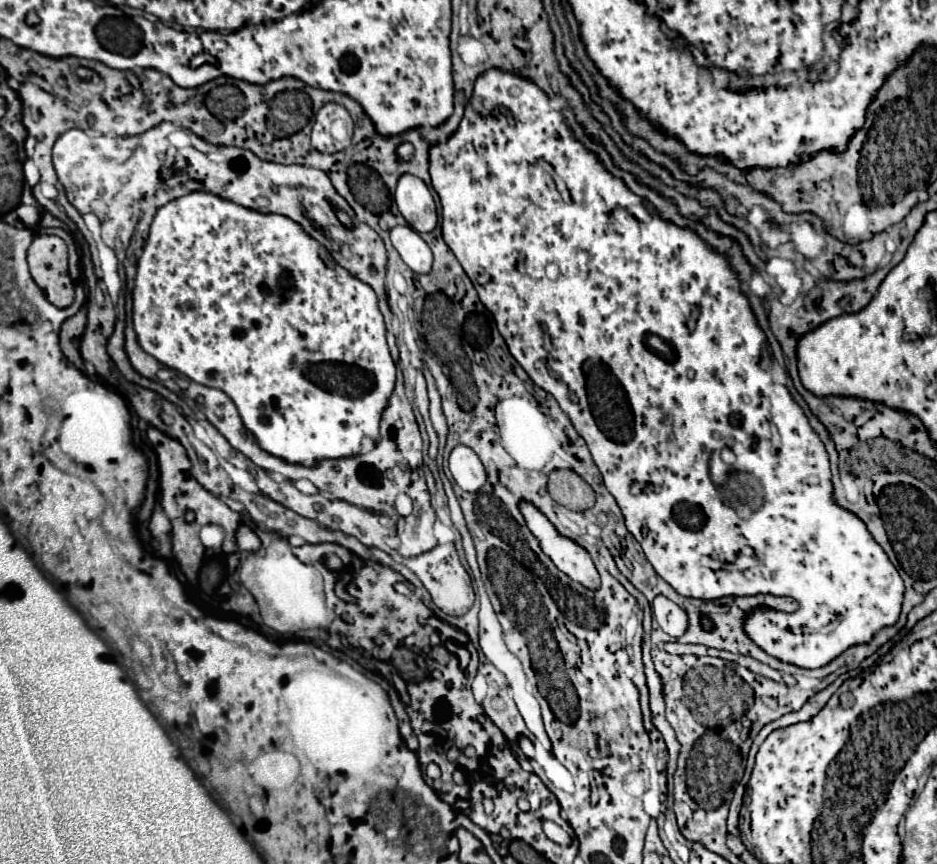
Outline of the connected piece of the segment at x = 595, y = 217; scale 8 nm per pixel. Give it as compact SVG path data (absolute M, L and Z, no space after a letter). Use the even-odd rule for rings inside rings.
M487 69L487 71L485 71L485 73L481 73L481 75L479 75L479 77L477 77L477 81L475 81L475 95L479 95L479 97L483 97L483 99L485 99L485 109L487 109L487 111L489 111L489 115L481 115L481 113L477 113L477 111L473 111L473 107L471 107L471 103L469 103L469 105L467 105L467 107L465 107L465 117L463 117L463 119L461 119L461 123L459 123L459 127L457 127L457 131L455 131L455 133L453 133L453 135L451 135L451 137L449 137L449 139L447 139L447 141L443 141L443 143L437 143L437 145L431 145L431 149L429 149L429 175L431 175L431 181L433 181L433 189L435 189L435 191L437 191L437 195L439 195L439 199L441 199L441 205L443 205L443 223L441 223L441 229L443 229L443 239L445 239L445 243L447 243L447 245L449 245L449 249L451 249L451 251L453 251L453 253L455 253L455 257L457 257L457 261L459 261L459 263L461 263L461 267L463 267L463 271L465 271L465 273L467 273L467 275L469 275L469 277L471 277L471 279L475 279L475 277L479 277L479 275L481 275L481 273L487 273L487 275L491 275L491 283L485 283L485 285L481 285L481 283L473 283L473 285L475 285L475 289L477 289L477 293L479 293L479 299L481 299L481 303L483 303L483 305L485 305L485 307L487 307L487 309L489 309L489 311L491 311L491 315L493 315L493 319L495 319L495 323L497 323L497 329L499 329L499 333L501 333L501 337L503 337L503 339L505 339L505 343L507 343L507 347L509 347L509 351L511 351L511 355L513 355L513 357L515 357L515 359L517 359L517 361L519 361L519 365L521 365L521 367L523 367L523 369L525 369L525 373L527 373L527 375L529 375L529 377L531 377L531 379L533 379L533 381L535 381L535 383L537 383L537 385L539 385L539 387L541 387L541 389L545 389L545 391L547 391L547 393L551 393L551 395L553 395L553 397L555 397L555 399L557 399L557 403L559 403L559 405L561 405L561 409L563 409L563 411L565 411L565 413L567 413L567 417L569 417L569 419L571 419L571 423L573 423L573 427L575 427L575 429L577 429L577 433L579 433L579 435L581 435L581 437L583 437L583 439L585 439L585 443L587 443L587 447L589 447L589 451L591 451L591 455L593 455L593 461L595 461L595 465L597 465L597 467L599 467L599 471L601 471L601 475L603 475L603 483L605 483L605 487L607 487L607 489L609 489L609 493L611 493L611 495L613 495L613 497L615 497L615 501L617 501L617 505L619 505L619 507L621 507L621 511L623 511L623 517L625 517L625 525L627 525L627 529L629 529L629 533L631 533L631 535L633 535L633 537L635 537L635 539L637 539L637 541L639 541L639 543L641 543L641 547L643 547L643 551L645 551L645 557L647 557L647 559L649 559L649 563L651 563L651 565L653 565L653 569L655 569L655 571L657 571L657 575L659 575L659 577L663 577L663 579L665 579L665 581L667 581L667 583L669 583L669 585L671 585L671 587L673 587L673 589L675 589L675 591L677 591L677 593L679 593L679 595L683 595L683 597L693 597L693 599L705 599L705 601L711 601L711 599L719 599L719 597L725 597L725 595L755 595L755 593L773 593L773 595L777 595L777 597L783 597L783 595L787 595L787 597L793 597L793 599L795 599L795 601L797 601L797 603L799 603L799 609L797 609L797 611L795 611L795 613L779 613L779 611L773 611L773 609L761 609L761 613L753 613L753 615L751 615L751 617L749 617L749 619L747 619L747 633L749 633L749 635L751 635L751 639L753 639L753 641L755 641L755 643L757 643L757 645L759 645L759 647L761 647L761 649L763 649L763 651L767 651L767 653L769 653L769 655L773 655L773 657L777 657L777 659L781 659L781 661L785 661L785 663L793 663L793 665L797 665L797 667L807 667L807 669L817 669L817 667L823 667L823 665L827 665L827 663L829 663L829 661L833 661L833 659L835 659L835 657L839 657L839 655L841 655L841 653L843 653L843 651L845 651L845 649L849 649L849 647L853 647L853 645L865 645L865 643L869 643L869 641L871 641L871 639L873 639L873 635L875 635L875 633L877 633L877 631L881 631L881 629L883 629L883 627L891 627L891 625L895 625L895 623L897 623L897 619L899 619L899 613L901 613L901 605L903 605L903 595L905 595L905 585L903 585L903 579L901 579L901 575L899 575L899 571L897 571L897 569L895 569L895 567L893 567L893 563L891 563L891 561L889 561L889 557L887 557L887 553L885 553L885 551L883 551L883 549L881 549L881 547L879 547L879 543L877 543L877 541L875 541L875 539L873 539L873 535L871 535L871 533L869 533L869 529L867 529L867 525L865 525L865 523L863 523L863 521L861 521L861 519L859 519L859 517L857 517L857 515L855 515L855 513L851 513L851 511L847 511L847 509L845 509L845 507L841 507L841 505L837 505L837 501L835 501L835 497L833 497L833 483L831 483L831 469L829 469L829 453L827 453L827 451L825 451L825 445L823 445L823 441L821 441L821 439L819 439L819 435L817 435L817 433L815 433L815 429L813 429L813 427L811 427L811 425L809 425L809 419L807 419L807 415L805 415L805 411L803 411L803 409L801 409L801 407L799 407L799 405L797 405L797 401L795 401L795 399L793 399L793 395L791 395L791 393L789 393L789 389L787 389L787 387L785 387L785 385L777 385L777 383L773 383L773 379L771 379L771 375L769 375L769 373L767 373L767 371L765 371L765 369L763 369L763 367L761 367L761 347L763 347L763 343L765 343L765 333L763 333L763 329L761 329L761 327L759 327L759 323L757 323L757 317L755 317L755 313L753 313L753 307L751 307L751 303L749 303L749 299L747 299L747 295L745 295L745 293L743 293L743 291L741 291L741 281L739 281L739 277L737 277L737 271L735 271L735 269L733 269L733 267L731 267L731 263L729 263L729 259L727 259L727 255L723 255L723 253L717 253L717 251L715 251L715 249L713 249L713 247L711 247L711 245L707 245L707 243L705 243L705 241L703 241L703 239L701 239L701 237L699 237L699 233L697 233L697 231L693 231L693 229L689 229L689 227L679 227L679 225L663 225L663 223L667 223L667 221L666 221L666 220L663 220L663 219L661 219L661 218L660 218L660 217L659 217L659 215L658 215L658 214L657 214L657 213L656 213L656 212L655 212L655 213L654 213L654 214L653 214L653 218L652 218L652 219L651 219L651 220L650 220L650 221L649 221L649 223L643 223L643 221L638 221L638 220L637 220L637 219L636 219L636 218L634 218L634 217L633 217L633 216L631 216L631 213L629 213L629 209L627 209L627 208L628 208L628 207L630 207L630 206L631 206L631 205L633 205L633 204L635 204L635 203L640 203L640 202L642 202L642 199L641 199L641 198L640 198L640 197L639 197L639 196L637 196L637 195L635 195L635 194L634 194L634 193L633 193L633 192L632 192L632 191L630 191L630 189L629 189L629 188L628 188L628 187L627 187L627 186L626 186L626 185L625 185L625 183L624 183L624 182L623 182L623 181L622 181L622 180L621 180L621 179L619 179L619 178L616 178L616 177L615 177L615 175L611 175L611 173L609 173L609 171L607 171L607 169L605 169L605 165L603 165L603 163L601 163L601 159L599 159L599 157L597 157L597 155L595 155L595 153L593 153L593 151L589 151L589 149L585 149L585 145L583 145L583 143L579 143L579 141L577 141L577 139L575 139L575 133L573 133L573 131L571 131L571 129L569 129L569 125L567 125L567 121L565 121L565 117L563 117L563 113L561 113L561 111L555 111L555 109L553 109L553 107L551 107L551 105L549 105L549 103L551 103L551 99L549 99L549 97L547 97L547 93L545 93L545 91L543 91L543 89L539 89L539 87L537 87L537 85L535 85L535 83L533 83L533 81L531 81L531 79L527 79L527 77L521 77L521 75L515 75L515 73L509 73L509 71L503 71L503 69ZM515 263L521 263L521 265L523 265L523 271L515 271ZM547 263L557 263L557 265L559 265L559 269L561 269L561 275L559 275L559 279L555 279L555 281L549 281L549 279L547 279L547 277L545 277L545 265L547 265ZM691 315L693 315L693 317L695 317L695 327L693 327L693 331L691 331L691 329L689 329L689 325L687 325L687 321L689 321L689 317L691 317ZM609 367L611 367L611 371L615 371L615 375L619 375L619 381L617 381L617 379L609 379L609 377L613 377L613 375L611 375L611 373L609 373ZM773 425L775 425L775 429L777 429L777 433L779 433L779 449L777 449L777 447L775 447L775 443L773 443L773 441L771 441L771 431L769 431L769 427L773 427ZM725 447L729 447L729 449L731 449L731 451L733 451L733 453L735 453L735 457L737 457L737 459L735 459L735 465L727 465L727 463L723 463L723 459L721 459L721 451L723 451L723 449L725 449ZM761 487L763 487L763 503L761 503L761 505L759 505L759 509L755 509L755 511L753 511L753 513L751 513L751 517L749 517L749 519L739 519L739 515L749 515L749 509L747 509L747 513L745 513L745 509L743 509L743 507L747 507L747 503L749 503L749 499L755 499L755 493L759 493L759 491L761 491ZM723 501L727 501L727 505L729 505L729 501L731 501L731 503L733 503L733 505L737 505L737 507L741 507L741 513L739 513L739 515L737 515L737 513L735 513L735 509L731 509L731 507L725 507L725 505L723 505ZM739 555L749 555L749 557L755 557L755 559L759 559L759 563L757 563L757 567L747 567L747 569L745 569L745 571L737 571L737 569L711 569L711 567L709 567L709 569L707 569L707 567L705 567L705 565L703 565L703 557L713 557L713 559L715 559L715 561L717 561L717 563L721 563L721 565L725 565L725 563L733 563L733 561L735 561L735 559L737 559L737 557L739 557Z

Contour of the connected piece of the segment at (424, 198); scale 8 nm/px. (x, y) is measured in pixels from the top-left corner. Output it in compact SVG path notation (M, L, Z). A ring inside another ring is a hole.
M403 175L395 191L395 203L405 221L417 231L433 231L437 225L436 204L427 185L413 175Z

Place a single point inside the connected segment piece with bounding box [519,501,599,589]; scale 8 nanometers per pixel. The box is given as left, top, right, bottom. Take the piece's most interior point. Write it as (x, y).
(572, 559)

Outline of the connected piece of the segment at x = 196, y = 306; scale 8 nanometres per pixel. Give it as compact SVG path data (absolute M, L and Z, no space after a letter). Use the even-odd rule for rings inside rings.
M195 191L195 193L189 193L189 195L185 195L185 197L179 197L179 199L175 199L175 201L171 201L171 203L167 203L167 205L163 205L163 207L161 207L161 209L159 209L159 211L157 211L157 213L155 213L155 219L153 219L153 223L151 223L151 231L149 231L149 237L147 237L147 241L145 241L145 249L143 249L143 255L141 255L141 259L139 259L139 263L137 263L137 285L135 285L135 289L133 289L133 327L135 327L135 333L137 333L137 339L139 339L139 345L141 345L141 349L143 349L143 351L145 351L145 353L149 353L149 355L151 355L151 357L155 357L155 359L157 359L157 361L159 361L159 363L161 363L161 365L165 365L165 367L169 367L169 369L173 369L173 371L177 371L177 373L181 373L181 375L185 375L185 377L189 377L189 379L191 379L191 381L195 381L195 383L201 383L201 385L207 385L207 387L215 387L215 389L219 389L219 391L223 391L223 393L227 393L227 395L229 395L229 397L231 397L231 399L233 399L233 403L235 403L235 405L237 405L237 409L239 409L239 415L241 415L241 421L243 421L243 425L245 425L245 429L247 429L247 431L251 431L251 433L253 433L253 437L255 437L255 443L257 443L257 445L259 445L259 447L261 447L261 449L263 449L263 451L265 451L265 453L269 453L269 455L275 455L275 457L279 457L279 459L283 459L283 461L287 461L287 463L291 463L291 465L303 465L303 467L315 467L315 465L319 465L319 463L321 463L321 461L323 461L323 459L343 459L343 457L355 457L355 455L359 455L359 453L361 453L361 441L363 441L363 437L371 437L371 439L373 439L373 441L379 441L379 437L381 437L381 435L379 435L379 423L381 423L381 417L383 417L383 411L385 411L385 409L387 409L387 405L389 405L389 397L391 397L391 395L377 395L377 393L379 393L379 391L381 391L381 393L383 393L383 389L381 389L381 387L379 387L379 385L387 385L387 387L389 387L389 385L391 385L391 389L395 389L395 373L397 373L397 371L395 371L395 363L393 363L393 359L391 359L391 353L389 353L389 345L387 345L387 329L385 329L385 321L383 321L383 315L381 315L381 311L379 311L379 303L377 303L377 295L375 295L375 291L373 291L373 287L371 287L371 285L367 285L367 283L363 283L363 281L359 281L359 279L357 279L357 277L353 277L353 275L351 275L351 273L349 273L349 271L347 271L347 269L341 269L341 267L337 267L337 263L335 263L335 259L333 259L333 257L331 257L331 255L329 255L329 251L327 251L327 249L325 249L325 247L323 247L323 245L321 245L321 243L319 243L319 241L315 241L315 239L313 239L313 237L311 237L311 235L307 235L307 233L305 233L305 231L303 231L303 227L301 227L301 225L299 225L299 223L297 223L297 221L293 221L293 219L289 219L289 217L285 217L285 215L277 215L277 213L259 213L259 211L253 211L253 209L247 209L247 207L243 207L243 205L237 205L237 203L233 203L233 201L227 201L227 199L223 199L223 197L217 197L217 195L211 195L211 193L205 193L205 191ZM315 275L323 275L323 287L315 287ZM163 317L167 317L167 337L161 337L161 331L163 331ZM361 371L365 371L365 375L369 375L369 377L365 377L365 379L371 379L371 381L373 381L373 383L375 383L375 389L373 389L373 391L367 391L367 393L359 393L359 385L361 385L361 377L363 377L363 373L361 373Z

